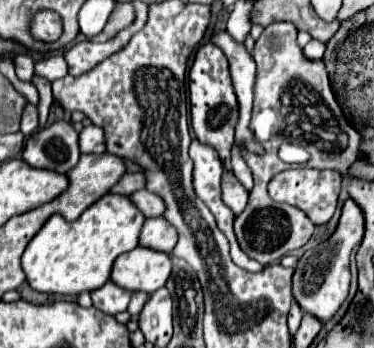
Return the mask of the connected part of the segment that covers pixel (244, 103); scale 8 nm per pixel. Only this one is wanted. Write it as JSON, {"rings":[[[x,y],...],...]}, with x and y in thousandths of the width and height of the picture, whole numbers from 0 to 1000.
{"rings":[[[586,86],[580,98],[570,98],[564,121],[580,126],[602,149],[602,161],[612,172],[623,247],[628,247],[628,270],[634,270],[634,287],[639,287],[639,356],[628,368],[634,408],[650,408],[650,420],[671,425],[671,437],[703,437],[703,425],[687,414],[682,391],[660,368],[666,362],[666,339],[671,339],[671,305],[676,305],[682,178],[671,167],[671,155],[660,149],[655,126],[628,121],[612,103],[607,86]]]}

